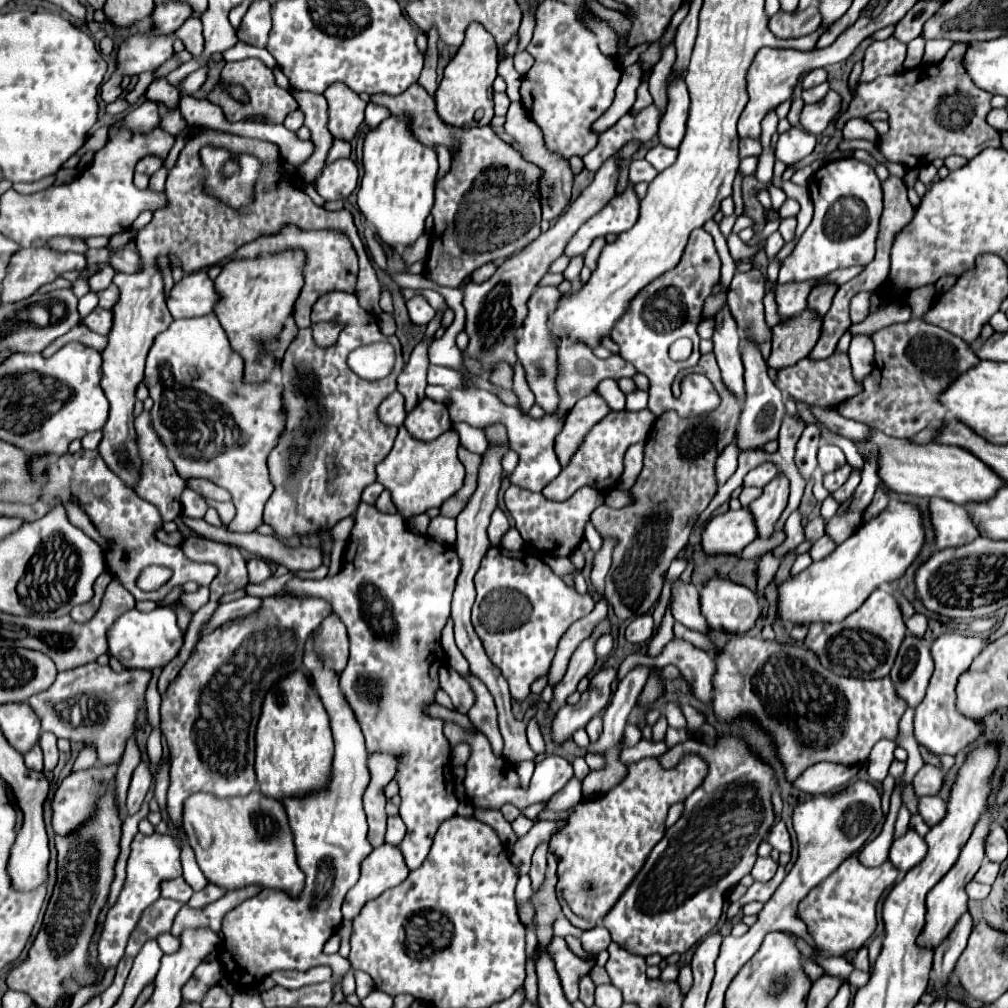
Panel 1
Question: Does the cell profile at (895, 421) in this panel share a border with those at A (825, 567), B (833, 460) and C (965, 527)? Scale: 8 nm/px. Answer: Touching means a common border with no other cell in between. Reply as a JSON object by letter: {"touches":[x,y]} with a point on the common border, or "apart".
{"A":"apart","B":"apart","C":"apart"}

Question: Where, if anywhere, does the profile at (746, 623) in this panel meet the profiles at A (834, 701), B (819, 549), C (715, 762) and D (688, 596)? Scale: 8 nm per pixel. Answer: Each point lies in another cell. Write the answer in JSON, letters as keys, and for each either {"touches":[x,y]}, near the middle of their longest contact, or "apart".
{"A":{"touches":[740,633]},"B":"apart","C":"apart","D":{"touches":[702,611]}}

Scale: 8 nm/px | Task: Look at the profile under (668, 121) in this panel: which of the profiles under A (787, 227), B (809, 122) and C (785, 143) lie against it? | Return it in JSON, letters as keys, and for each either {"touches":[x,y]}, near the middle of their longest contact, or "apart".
{"A":"apart","B":"apart","C":"apart"}

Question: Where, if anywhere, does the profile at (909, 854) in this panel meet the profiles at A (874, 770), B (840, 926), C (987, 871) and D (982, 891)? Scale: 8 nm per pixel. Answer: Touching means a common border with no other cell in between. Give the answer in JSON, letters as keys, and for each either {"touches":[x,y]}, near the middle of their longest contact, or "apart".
{"A":"apart","B":{"touches":[895,867]},"C":"apart","D":"apart"}

